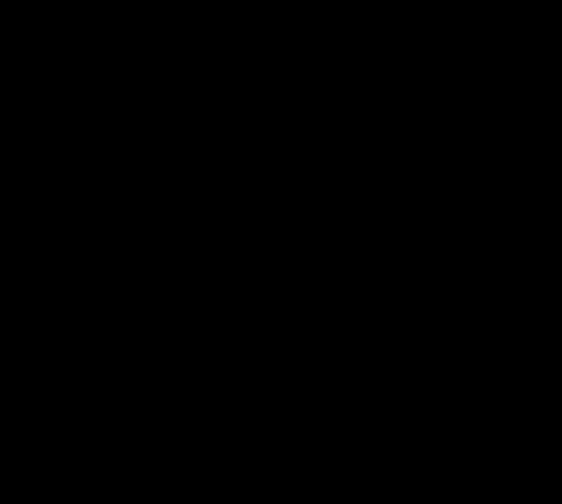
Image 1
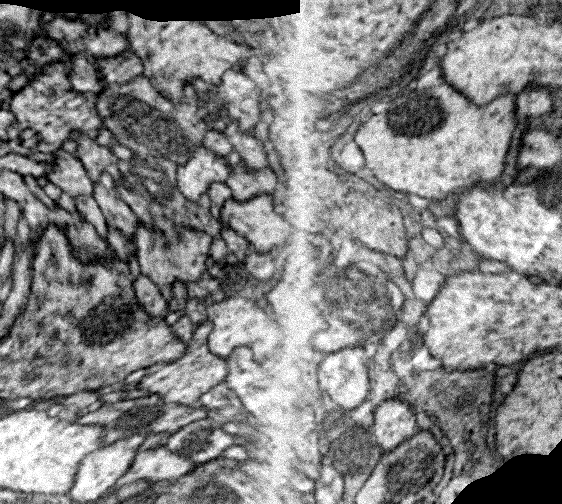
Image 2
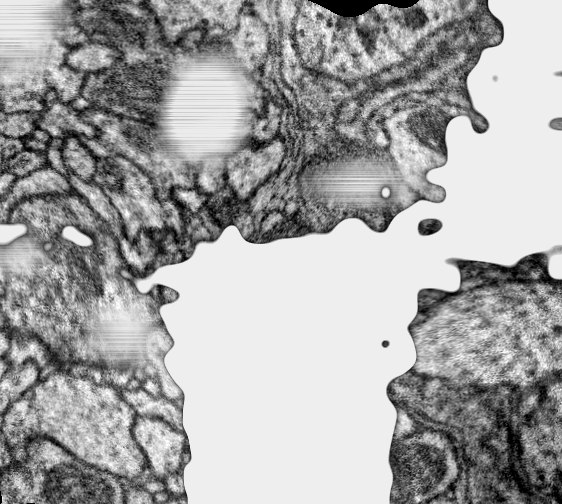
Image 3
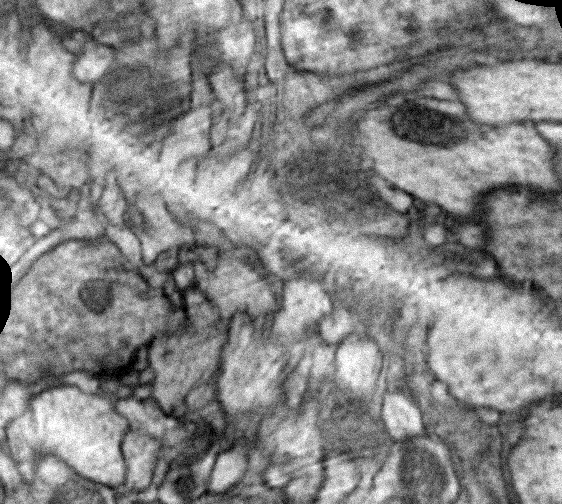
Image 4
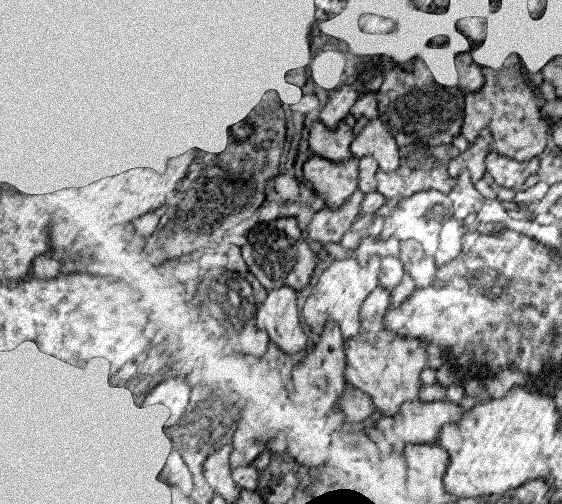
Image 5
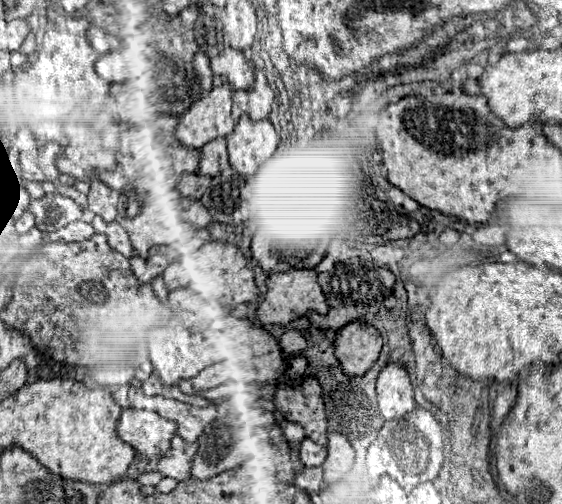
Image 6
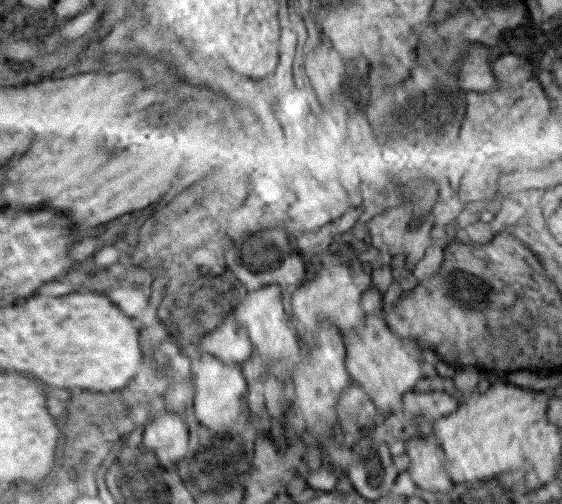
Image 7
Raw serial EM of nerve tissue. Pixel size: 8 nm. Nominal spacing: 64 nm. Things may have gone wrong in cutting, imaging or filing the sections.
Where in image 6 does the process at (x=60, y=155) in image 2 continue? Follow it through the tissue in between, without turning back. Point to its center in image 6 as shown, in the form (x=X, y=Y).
(x=37, y=163)

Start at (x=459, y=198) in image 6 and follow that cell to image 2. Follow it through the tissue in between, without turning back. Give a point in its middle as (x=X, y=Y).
(x=415, y=144)

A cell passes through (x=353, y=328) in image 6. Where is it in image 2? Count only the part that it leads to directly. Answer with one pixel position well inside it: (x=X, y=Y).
(x=345, y=376)

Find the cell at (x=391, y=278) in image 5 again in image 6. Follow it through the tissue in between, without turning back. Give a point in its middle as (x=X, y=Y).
(x=177, y=276)

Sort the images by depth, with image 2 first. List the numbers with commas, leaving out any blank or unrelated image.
2, 7, 5, 4, 3, 6

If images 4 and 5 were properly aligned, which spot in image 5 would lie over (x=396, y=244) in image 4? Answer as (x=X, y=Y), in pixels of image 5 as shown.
(x=159, y=267)

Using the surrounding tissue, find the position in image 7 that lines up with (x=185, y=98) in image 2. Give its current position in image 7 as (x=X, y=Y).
(x=379, y=88)

